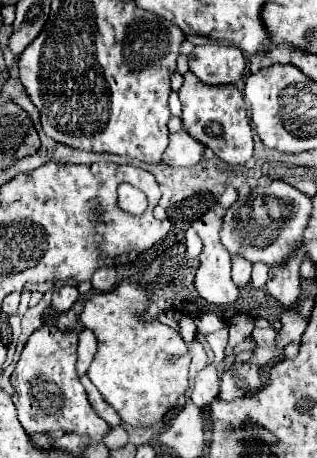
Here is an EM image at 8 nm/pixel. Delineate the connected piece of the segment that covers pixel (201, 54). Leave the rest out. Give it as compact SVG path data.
M196 46L188 56L190 72L204 84L234 84L242 78L246 60L236 46Z

